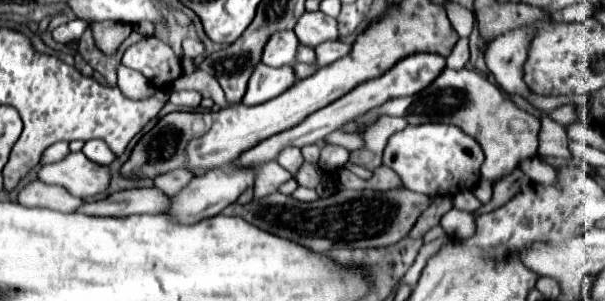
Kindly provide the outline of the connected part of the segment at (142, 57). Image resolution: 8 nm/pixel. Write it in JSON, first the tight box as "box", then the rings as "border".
{"box":[122,37,181,91],"border":[[[145,37],[130,46],[122,57],[122,64],[143,73],[155,87],[169,91],[171,83],[181,75],[181,61],[169,45],[155,37]]]}

